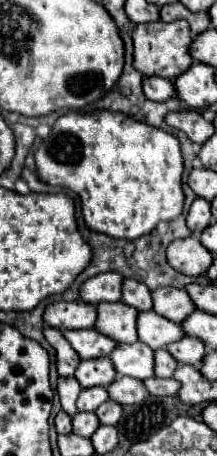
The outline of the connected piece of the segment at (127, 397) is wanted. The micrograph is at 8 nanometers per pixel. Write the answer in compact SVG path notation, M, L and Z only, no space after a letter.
M118 377L114 383L108 385L108 393L110 393L110 399L118 401L120 405L142 403L150 395L144 387L144 381L136 377Z

